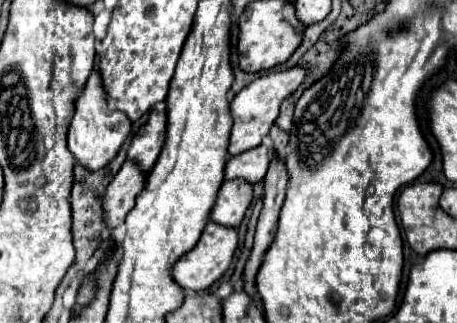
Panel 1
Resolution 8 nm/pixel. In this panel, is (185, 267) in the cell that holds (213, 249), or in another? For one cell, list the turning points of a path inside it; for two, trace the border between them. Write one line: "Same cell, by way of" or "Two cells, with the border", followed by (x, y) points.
Same cell, by way of (200, 264)

